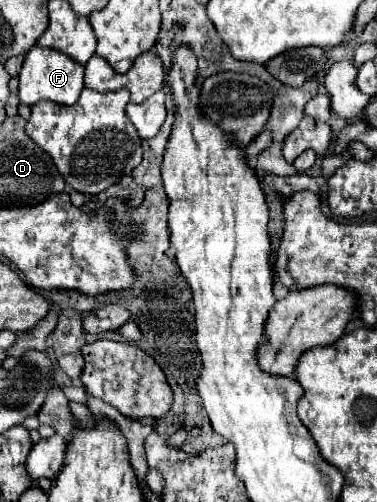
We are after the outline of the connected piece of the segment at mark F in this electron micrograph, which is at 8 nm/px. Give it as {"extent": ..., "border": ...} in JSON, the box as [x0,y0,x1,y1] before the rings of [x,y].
{"extent":[20,46,84,106],"border":[[[34,46],[26,54],[20,70],[20,100],[24,104],[32,106],[40,100],[52,100],[52,102],[70,106],[80,98],[82,88],[84,88],[84,66],[78,62],[72,62],[72,58],[68,58],[64,52]]]}

